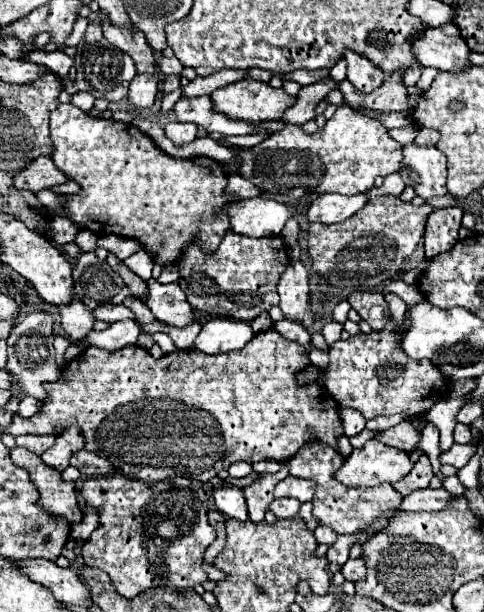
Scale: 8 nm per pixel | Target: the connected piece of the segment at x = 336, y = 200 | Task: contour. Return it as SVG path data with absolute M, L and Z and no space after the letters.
M326 193L320 195L308 209L308 221L320 221L320 223L340 223L358 213L364 205L368 203L368 195L354 195L354 197L344 197L344 195L334 195Z

